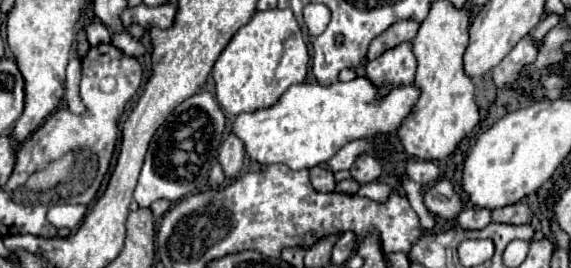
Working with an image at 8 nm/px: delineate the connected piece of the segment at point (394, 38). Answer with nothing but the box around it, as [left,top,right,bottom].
[366,19,418,59]

